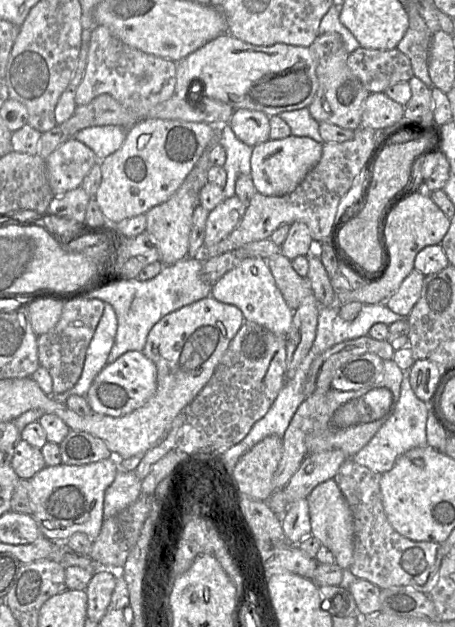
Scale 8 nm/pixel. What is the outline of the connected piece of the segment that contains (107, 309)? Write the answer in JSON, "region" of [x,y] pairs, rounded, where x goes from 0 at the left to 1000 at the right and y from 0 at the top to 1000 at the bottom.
{"region":[[[229,485],[229,498],[193,552],[180,596],[163,617],[134,628],[114,628],[125,640],[143,643],[152,632],[187,632],[218,593],[235,582],[248,553],[259,510],[248,488]]]}

